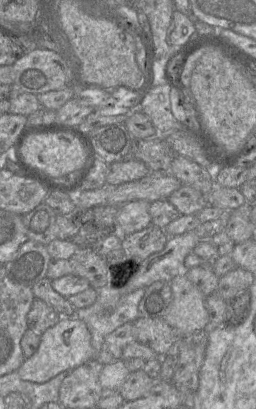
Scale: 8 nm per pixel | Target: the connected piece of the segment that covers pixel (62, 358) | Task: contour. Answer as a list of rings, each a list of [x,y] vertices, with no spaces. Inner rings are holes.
[[[66,317],[41,334],[40,344],[36,352],[26,358],[17,369],[22,380],[34,383],[45,383],[56,375],[74,368],[96,357],[91,345],[91,333],[86,323],[78,318]]]

